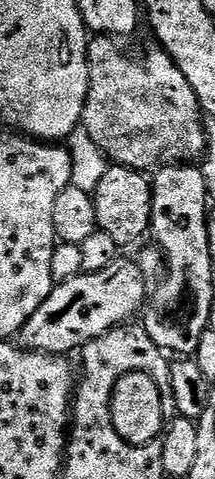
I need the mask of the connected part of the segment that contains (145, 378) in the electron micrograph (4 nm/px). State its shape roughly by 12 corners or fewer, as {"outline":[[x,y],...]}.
{"outline":[[170,367],[117,373],[107,405],[131,449],[162,450],[178,418]]}

